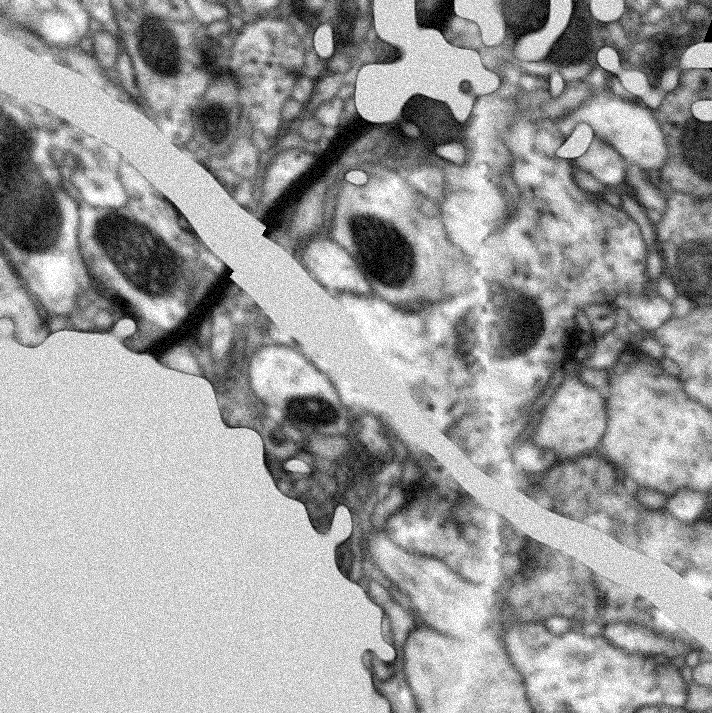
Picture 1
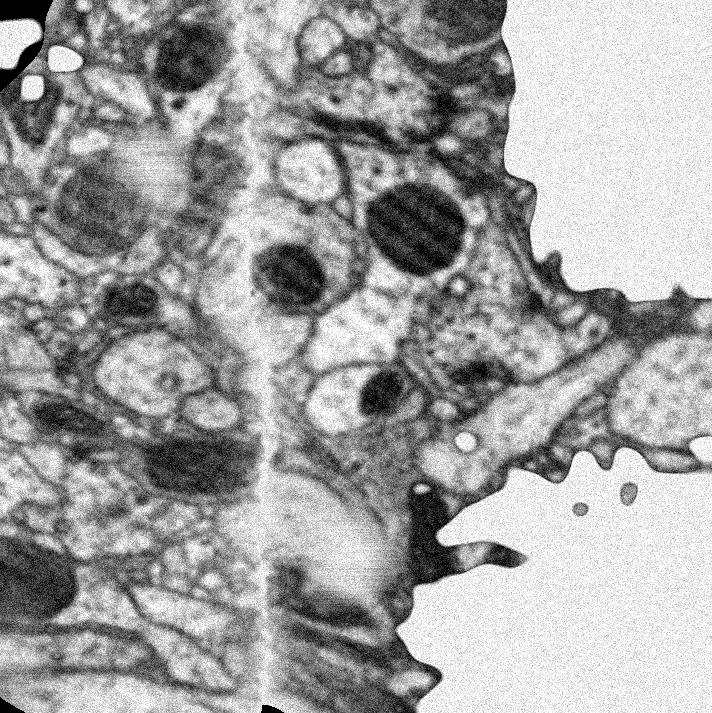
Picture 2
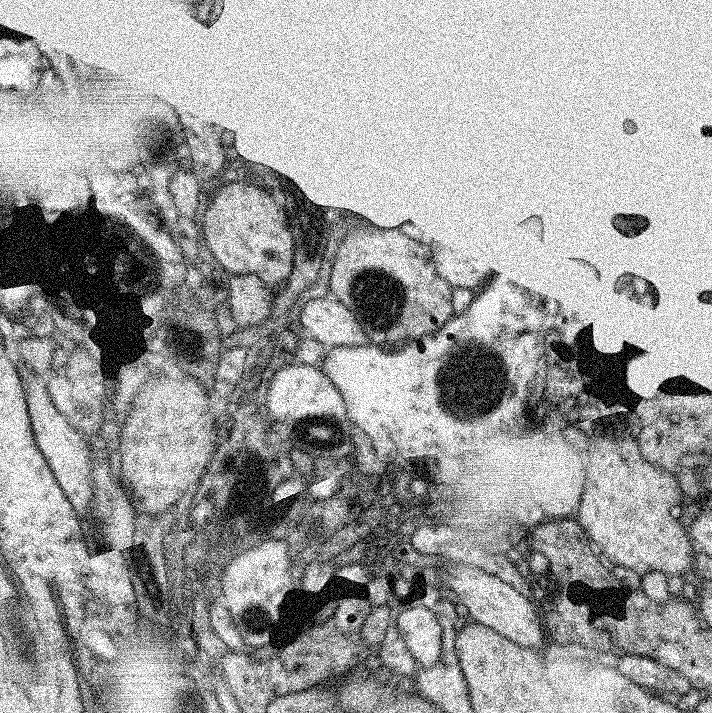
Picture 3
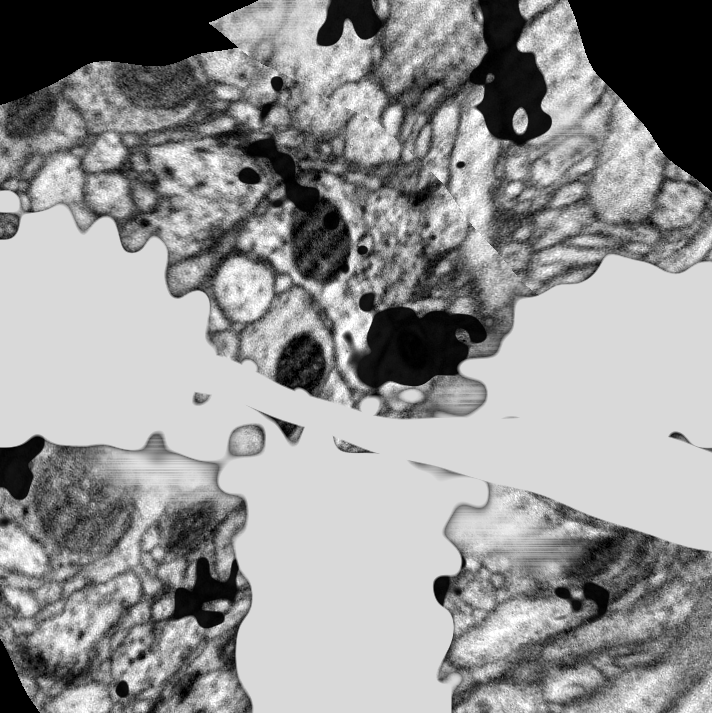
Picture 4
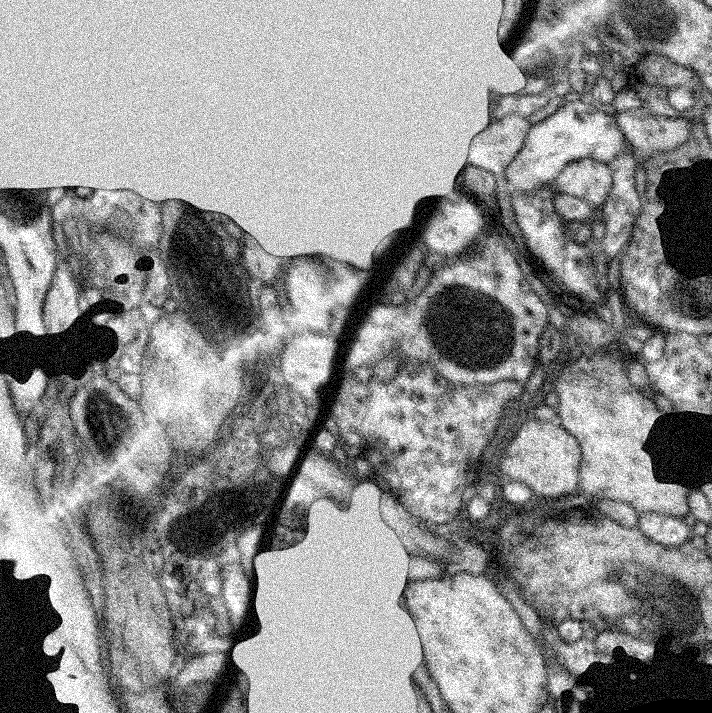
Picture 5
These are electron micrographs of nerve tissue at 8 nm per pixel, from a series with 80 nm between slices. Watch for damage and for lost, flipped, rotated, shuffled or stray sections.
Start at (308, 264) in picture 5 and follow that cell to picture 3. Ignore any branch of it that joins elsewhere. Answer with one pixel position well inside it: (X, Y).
(329, 323)

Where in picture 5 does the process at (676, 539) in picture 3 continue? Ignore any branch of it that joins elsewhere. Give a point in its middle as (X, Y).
(631, 452)

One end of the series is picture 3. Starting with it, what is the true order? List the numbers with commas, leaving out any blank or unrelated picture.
3, 1, 4, 2, 5

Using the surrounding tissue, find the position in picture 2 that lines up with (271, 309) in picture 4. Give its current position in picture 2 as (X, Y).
(316, 203)

